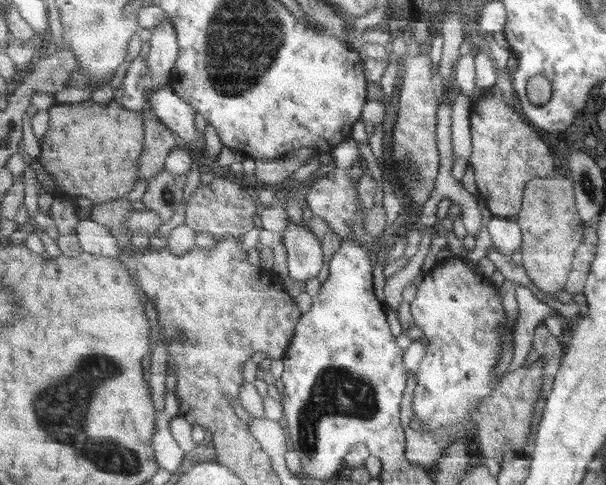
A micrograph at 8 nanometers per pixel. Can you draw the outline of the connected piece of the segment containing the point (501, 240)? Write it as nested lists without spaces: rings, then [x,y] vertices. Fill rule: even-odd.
[[[494,215],[489,223],[489,232],[492,235],[494,247],[503,254],[514,255],[522,251],[523,230],[516,218],[507,219]]]

